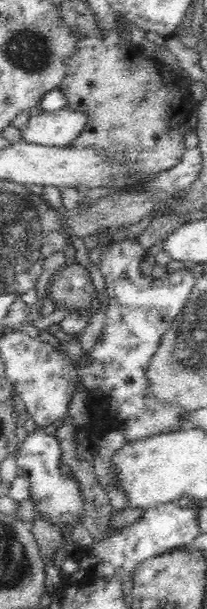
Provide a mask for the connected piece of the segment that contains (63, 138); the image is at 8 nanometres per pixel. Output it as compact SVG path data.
M64 107L57 112L37 111L21 126L21 140L30 143L68 146L88 128L90 115L83 110Z

